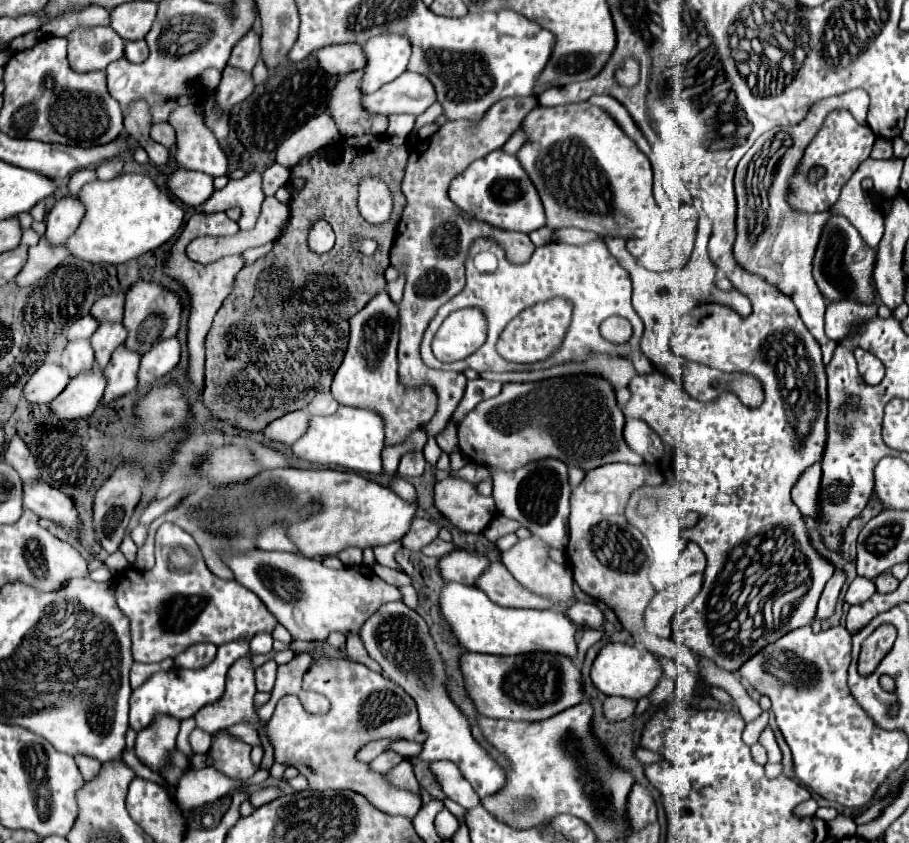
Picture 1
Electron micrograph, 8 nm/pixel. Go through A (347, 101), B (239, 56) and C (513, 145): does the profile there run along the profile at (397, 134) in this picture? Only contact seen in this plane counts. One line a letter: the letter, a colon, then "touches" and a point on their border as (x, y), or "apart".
A: touches (387, 125)
B: apart
C: apart

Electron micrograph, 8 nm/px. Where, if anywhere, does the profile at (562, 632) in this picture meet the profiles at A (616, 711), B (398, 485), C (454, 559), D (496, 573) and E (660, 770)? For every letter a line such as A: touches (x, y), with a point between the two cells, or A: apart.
A: apart
B: apart
C: touches (459, 582)
D: touches (507, 607)
E: apart

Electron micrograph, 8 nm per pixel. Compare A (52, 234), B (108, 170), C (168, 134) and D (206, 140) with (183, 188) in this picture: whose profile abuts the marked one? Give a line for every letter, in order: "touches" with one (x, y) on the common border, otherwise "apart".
A: apart
B: apart
C: apart
D: touches (194, 170)

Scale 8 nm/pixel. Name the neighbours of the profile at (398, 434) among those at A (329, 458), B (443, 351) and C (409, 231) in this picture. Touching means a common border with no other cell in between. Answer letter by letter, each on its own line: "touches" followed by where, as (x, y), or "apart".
A: touches (373, 412)
B: apart
C: touches (398, 370)

